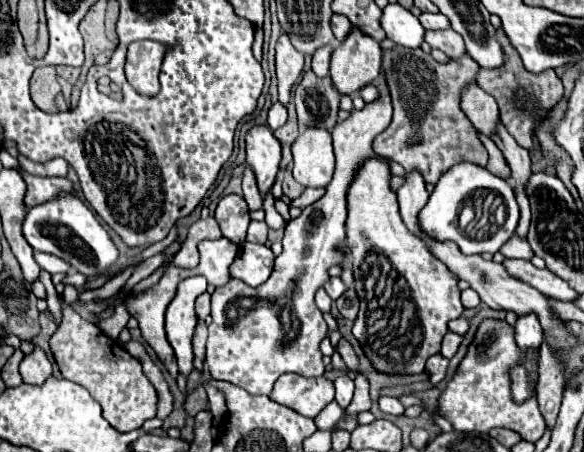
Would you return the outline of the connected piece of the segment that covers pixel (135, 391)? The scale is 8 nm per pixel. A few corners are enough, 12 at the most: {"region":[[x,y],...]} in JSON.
{"region":[[63,308],[51,352],[117,432],[157,414],[157,392],[121,344]]}

